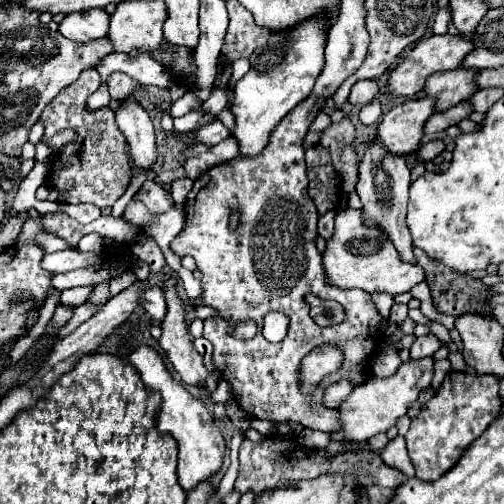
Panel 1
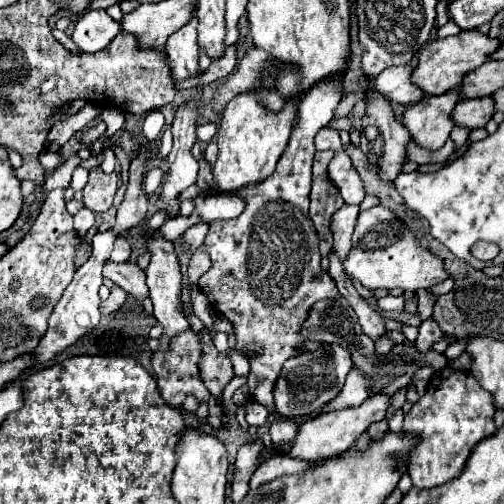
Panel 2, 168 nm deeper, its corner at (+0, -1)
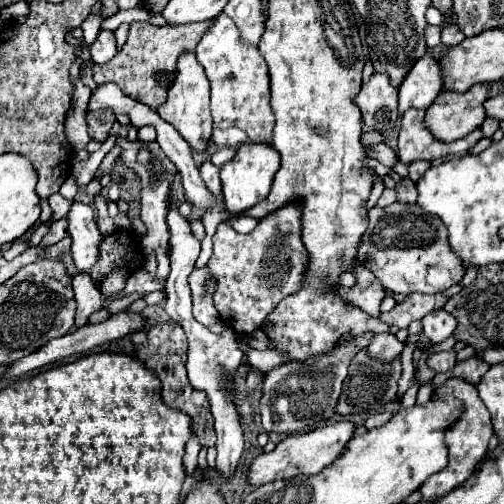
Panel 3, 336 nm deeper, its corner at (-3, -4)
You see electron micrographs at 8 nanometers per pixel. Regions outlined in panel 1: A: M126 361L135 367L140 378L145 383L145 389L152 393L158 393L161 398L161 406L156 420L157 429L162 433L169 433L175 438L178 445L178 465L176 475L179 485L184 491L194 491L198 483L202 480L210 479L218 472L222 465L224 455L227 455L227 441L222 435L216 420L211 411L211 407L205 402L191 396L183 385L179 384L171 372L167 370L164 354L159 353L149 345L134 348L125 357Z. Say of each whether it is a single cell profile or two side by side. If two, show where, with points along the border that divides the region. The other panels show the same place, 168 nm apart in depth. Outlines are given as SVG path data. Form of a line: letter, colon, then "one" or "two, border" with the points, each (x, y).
A: one

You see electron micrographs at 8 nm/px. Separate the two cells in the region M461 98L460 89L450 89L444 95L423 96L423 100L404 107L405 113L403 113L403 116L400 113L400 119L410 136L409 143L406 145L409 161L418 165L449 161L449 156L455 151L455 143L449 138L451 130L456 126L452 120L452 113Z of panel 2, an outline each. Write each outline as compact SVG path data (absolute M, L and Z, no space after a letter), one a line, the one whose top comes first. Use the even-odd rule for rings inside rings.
M450 89L439 96L423 96L423 100L404 107L403 116L400 113L402 125L420 147L440 149L450 140L449 134L456 126L452 113L461 98L460 89Z
M409 138L409 143L406 145L408 160L418 165L424 165L424 163L446 163L454 151L455 143L451 140L448 140L437 150L428 150L420 147L412 138Z

